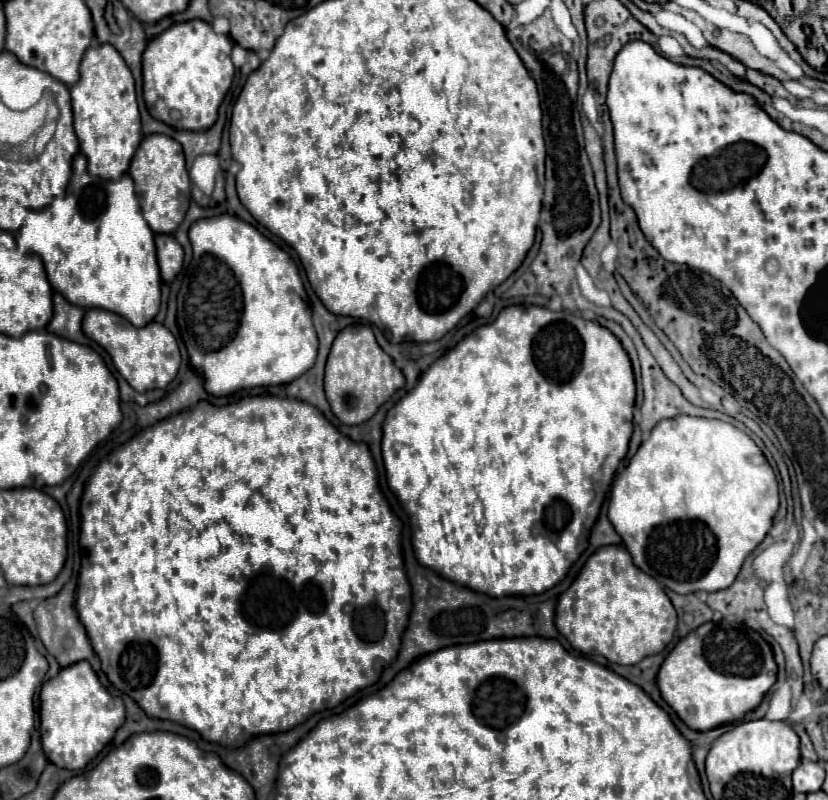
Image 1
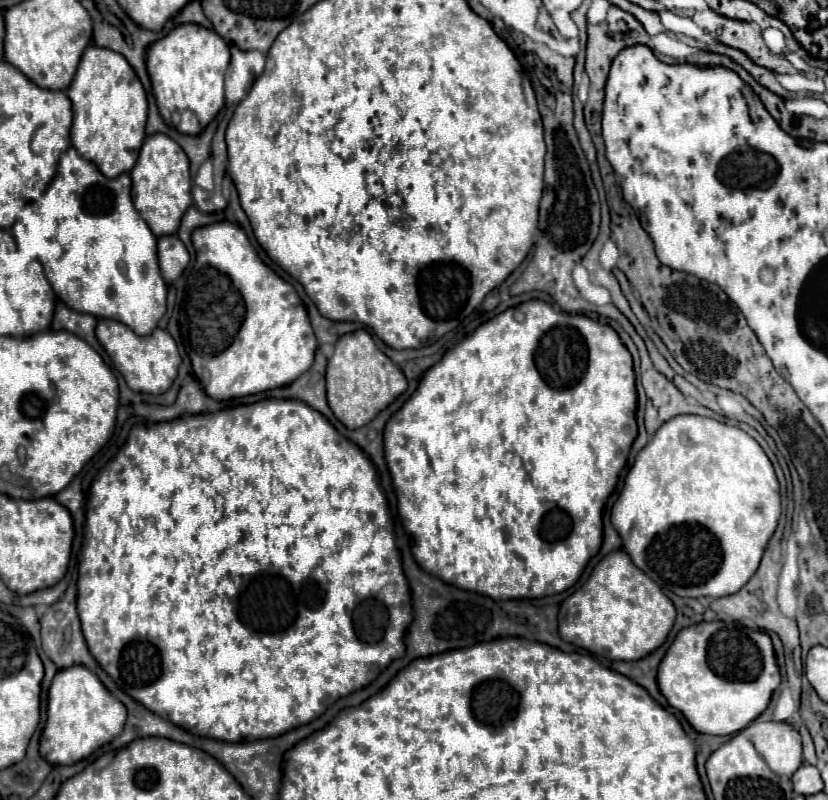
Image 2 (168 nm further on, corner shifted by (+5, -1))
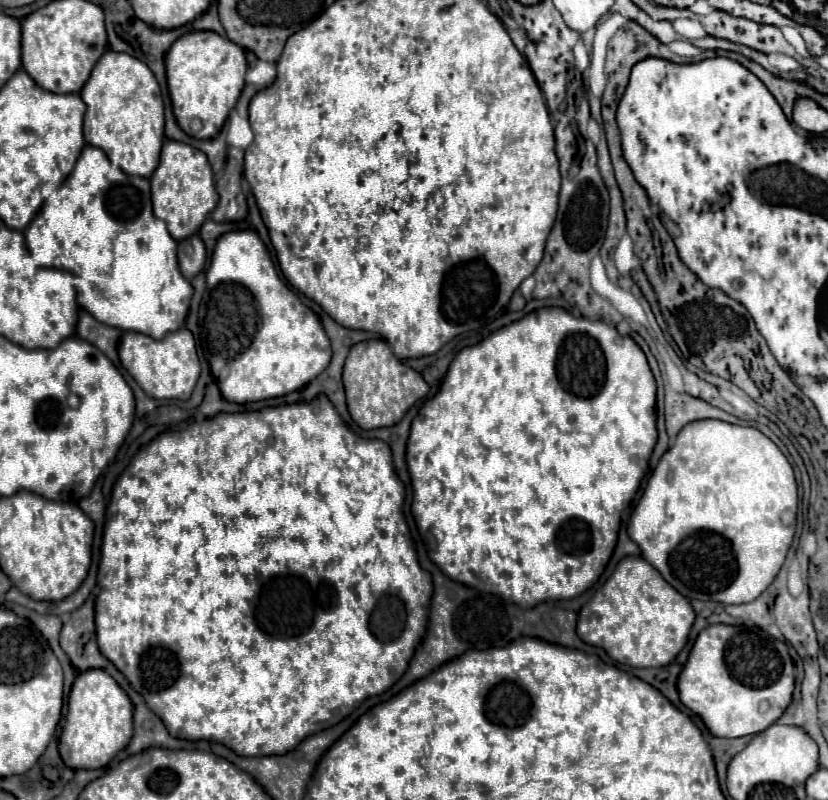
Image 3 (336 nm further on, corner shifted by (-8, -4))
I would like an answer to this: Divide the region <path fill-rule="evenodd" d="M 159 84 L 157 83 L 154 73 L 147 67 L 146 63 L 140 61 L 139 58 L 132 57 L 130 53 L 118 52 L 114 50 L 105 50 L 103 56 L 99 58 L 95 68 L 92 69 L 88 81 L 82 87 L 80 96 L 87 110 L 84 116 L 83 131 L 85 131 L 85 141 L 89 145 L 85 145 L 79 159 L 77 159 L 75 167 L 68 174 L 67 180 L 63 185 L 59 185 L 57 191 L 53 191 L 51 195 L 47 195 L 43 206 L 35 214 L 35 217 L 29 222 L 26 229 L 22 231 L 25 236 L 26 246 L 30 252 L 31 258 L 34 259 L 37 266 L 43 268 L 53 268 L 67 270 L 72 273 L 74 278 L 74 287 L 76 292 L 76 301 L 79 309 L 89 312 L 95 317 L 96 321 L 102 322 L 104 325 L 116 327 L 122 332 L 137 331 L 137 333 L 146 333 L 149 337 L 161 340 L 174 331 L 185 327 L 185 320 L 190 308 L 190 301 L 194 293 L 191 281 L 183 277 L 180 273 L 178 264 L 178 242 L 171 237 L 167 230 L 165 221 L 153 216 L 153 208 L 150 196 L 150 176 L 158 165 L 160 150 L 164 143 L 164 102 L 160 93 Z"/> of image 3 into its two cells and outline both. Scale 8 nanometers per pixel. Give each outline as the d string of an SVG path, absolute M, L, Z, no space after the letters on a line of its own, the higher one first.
M105 50L92 69L80 96L87 110L85 141L104 151L108 161L126 175L150 178L164 143L164 102L154 73L130 53Z
M92 145L83 147L67 180L57 191L47 195L22 233L37 266L72 273L79 309L89 312L96 321L122 332L146 333L158 340L185 327L194 289L191 281L180 273L178 242L171 237L165 221L153 216L150 178L126 175L108 161L102 149Z

